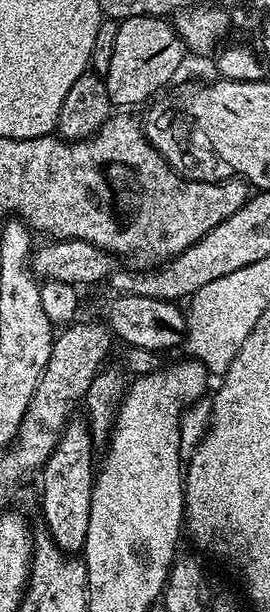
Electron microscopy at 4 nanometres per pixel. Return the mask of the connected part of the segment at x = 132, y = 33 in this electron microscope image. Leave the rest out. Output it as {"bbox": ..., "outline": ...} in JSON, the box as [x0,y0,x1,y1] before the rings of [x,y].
{"bbox":[105,17,185,109],"outline":[[[129,17],[122,20],[105,76],[112,104],[119,109],[135,109],[131,107],[154,100],[168,86],[166,83],[178,73],[183,55],[185,56],[185,48],[181,37],[167,19]]]}

